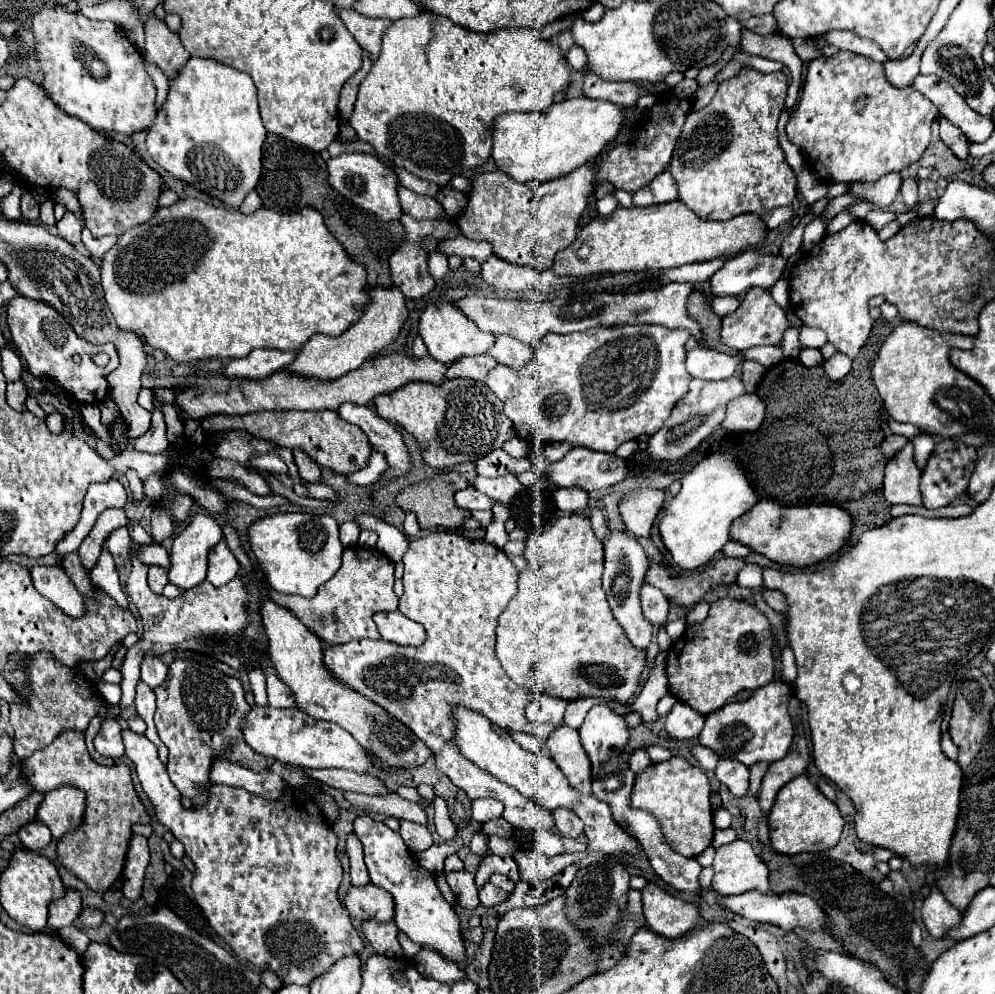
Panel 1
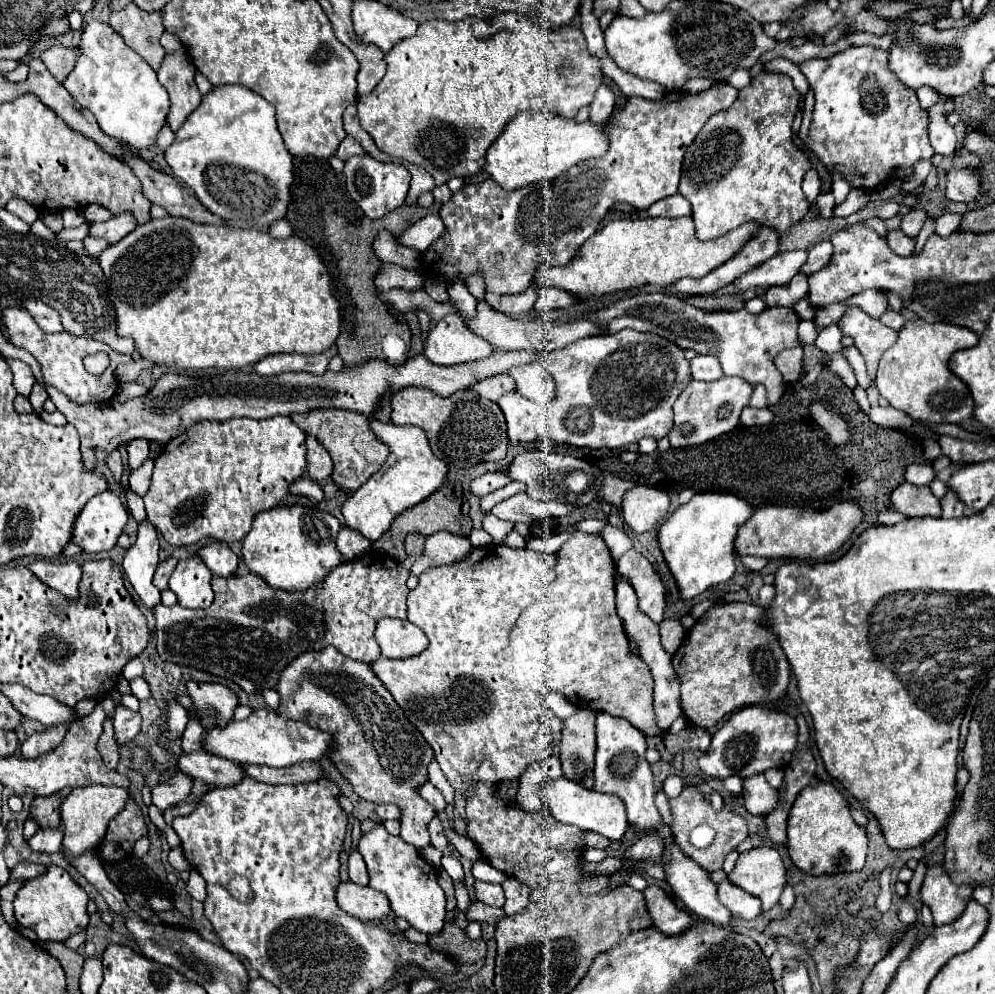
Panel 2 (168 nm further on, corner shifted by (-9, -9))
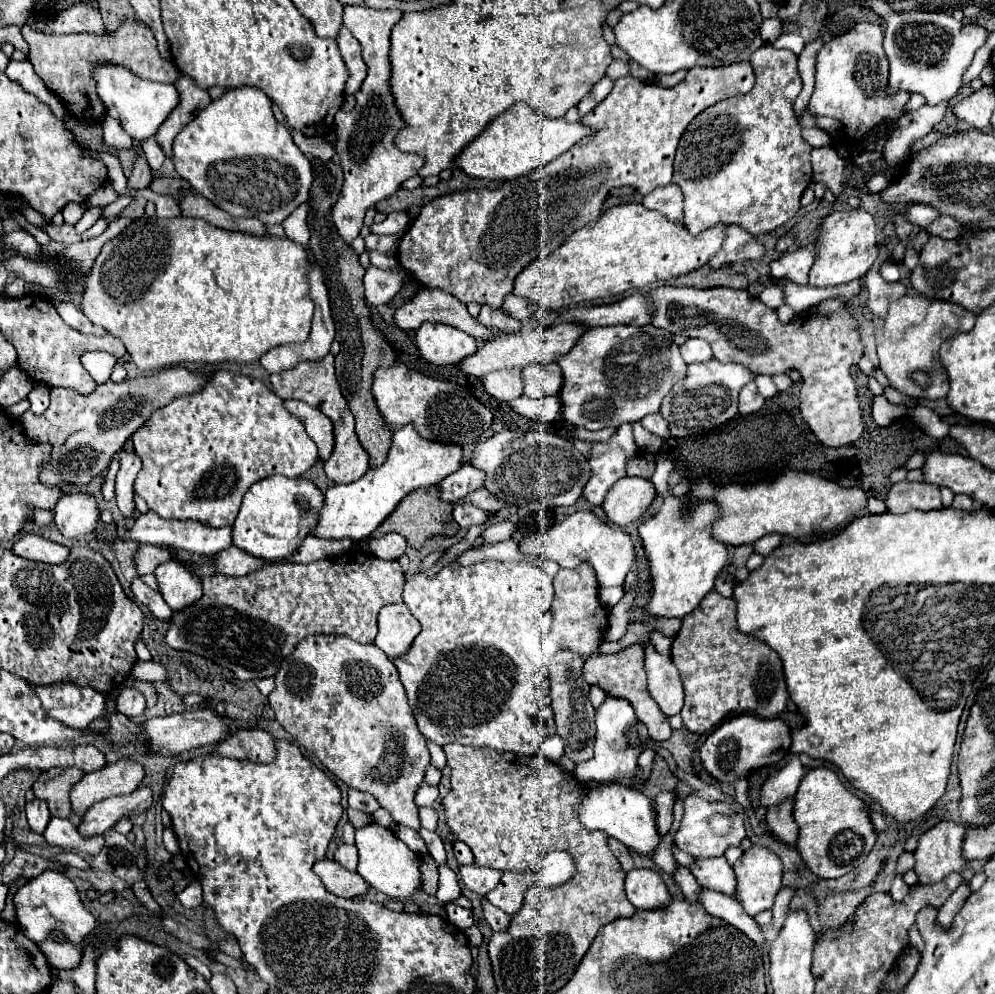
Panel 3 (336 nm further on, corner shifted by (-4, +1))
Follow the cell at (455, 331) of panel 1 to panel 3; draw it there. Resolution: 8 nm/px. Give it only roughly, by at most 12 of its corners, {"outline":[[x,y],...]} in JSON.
{"outline":[[427,322],[415,336],[419,354],[437,366],[457,364],[477,340]]}

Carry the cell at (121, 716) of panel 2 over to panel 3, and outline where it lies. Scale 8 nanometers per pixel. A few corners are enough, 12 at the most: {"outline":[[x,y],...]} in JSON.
{"outline":[[119,686],[117,712],[133,718],[143,714],[145,698]]}

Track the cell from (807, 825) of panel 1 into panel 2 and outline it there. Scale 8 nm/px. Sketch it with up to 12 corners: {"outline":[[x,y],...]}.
{"outline":[[830,782],[788,818],[792,862],[810,876],[858,872],[866,830]]}

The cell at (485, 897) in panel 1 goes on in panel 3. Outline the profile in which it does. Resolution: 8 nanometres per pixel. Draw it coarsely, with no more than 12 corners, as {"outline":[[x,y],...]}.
{"outline":[[461,866],[463,884],[487,896],[499,884],[499,870]]}

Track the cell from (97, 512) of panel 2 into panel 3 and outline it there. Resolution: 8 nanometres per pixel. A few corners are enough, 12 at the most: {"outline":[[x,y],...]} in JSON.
{"outline":[[91,492],[61,496],[57,530],[65,538],[95,534],[97,498]]}

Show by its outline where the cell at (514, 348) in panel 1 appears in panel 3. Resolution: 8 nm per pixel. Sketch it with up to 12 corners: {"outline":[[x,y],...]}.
{"outline":[[557,364],[523,368],[523,394],[553,396],[563,384]]}

